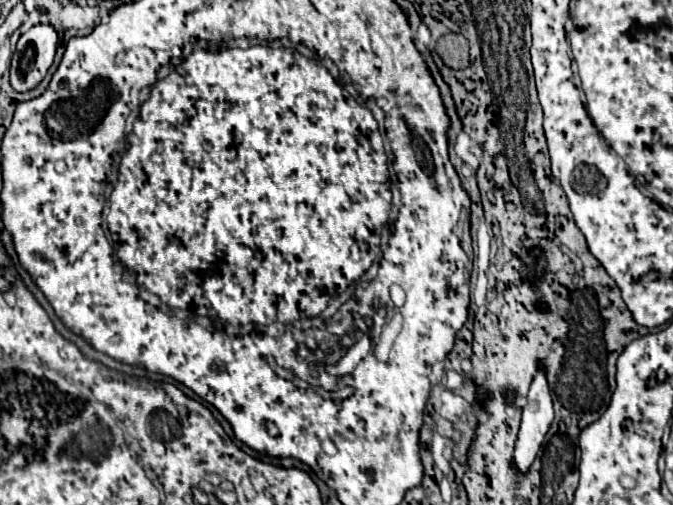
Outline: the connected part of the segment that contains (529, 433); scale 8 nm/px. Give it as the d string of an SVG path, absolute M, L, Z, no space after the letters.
M539 371L531 383L527 403L523 405L523 417L521 427L513 451L513 463L511 467L517 473L527 473L533 459L537 457L541 443L549 431L549 425L553 421L553 403L551 393L545 381L545 373Z

